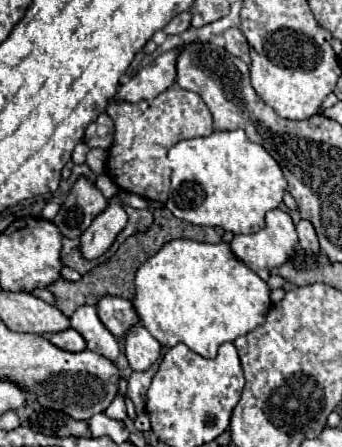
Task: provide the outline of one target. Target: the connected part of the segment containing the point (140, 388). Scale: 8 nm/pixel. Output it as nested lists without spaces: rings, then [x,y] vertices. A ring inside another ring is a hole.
[[[163,346],[161,349],[161,356],[155,362],[155,366],[153,366],[151,370],[147,370],[147,372],[133,372],[131,378],[129,378],[129,382],[127,382],[129,396],[131,396],[133,404],[135,404],[137,416],[145,412],[145,394],[147,394],[149,384],[151,384],[151,378],[153,378],[153,374],[157,372],[159,368],[158,365],[161,363],[161,360],[163,360],[163,356],[167,353],[167,350],[168,348]]]

